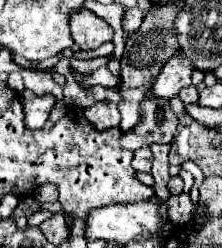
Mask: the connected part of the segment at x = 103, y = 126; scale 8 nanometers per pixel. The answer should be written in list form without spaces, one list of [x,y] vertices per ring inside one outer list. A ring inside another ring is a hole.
[[[113,102],[95,103],[93,107],[84,110],[85,118],[98,131],[108,130],[119,126],[119,111]],[[109,109],[115,109],[109,113]]]

